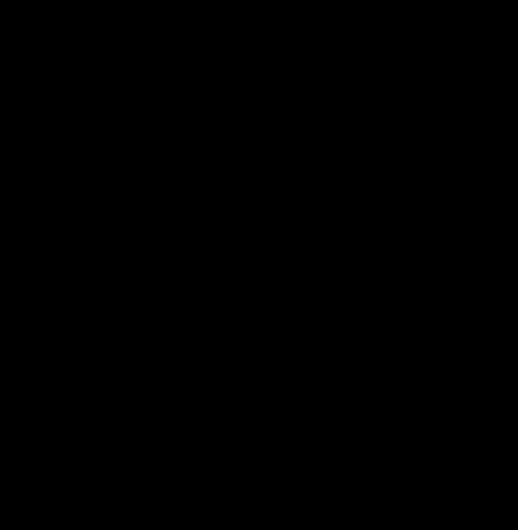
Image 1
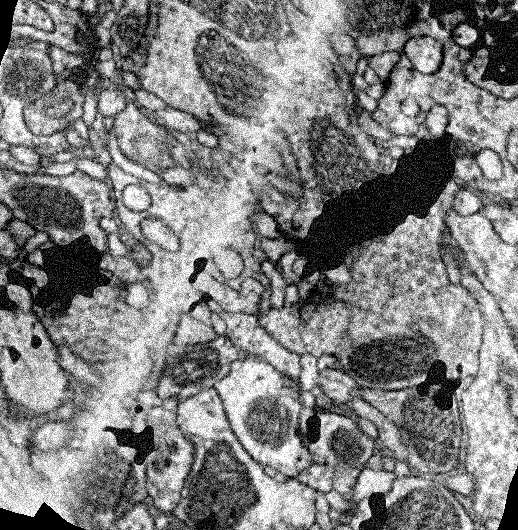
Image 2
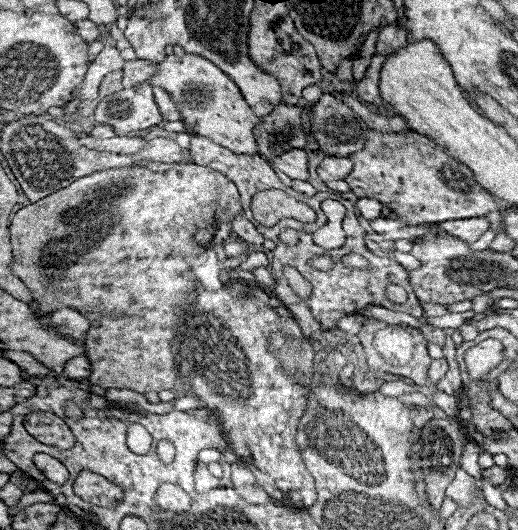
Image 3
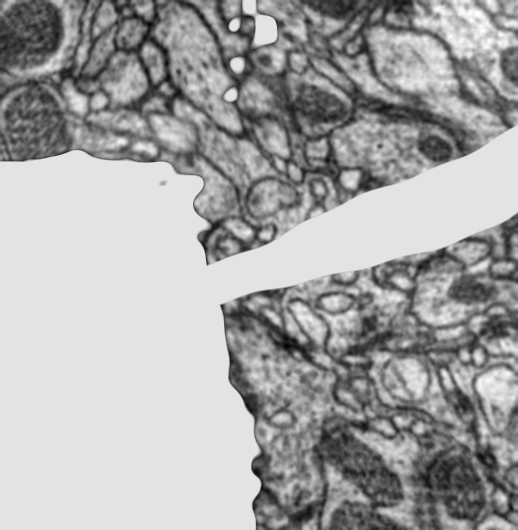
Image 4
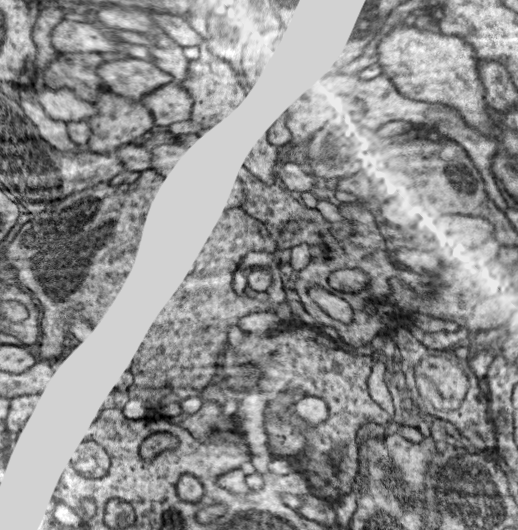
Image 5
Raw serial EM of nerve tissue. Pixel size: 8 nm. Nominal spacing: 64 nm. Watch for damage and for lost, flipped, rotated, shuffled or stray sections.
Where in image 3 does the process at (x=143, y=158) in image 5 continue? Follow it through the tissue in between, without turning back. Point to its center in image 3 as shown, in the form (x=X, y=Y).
(x=126, y=145)

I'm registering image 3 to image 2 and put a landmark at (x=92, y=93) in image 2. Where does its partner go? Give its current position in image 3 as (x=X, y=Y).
(x=456, y=378)

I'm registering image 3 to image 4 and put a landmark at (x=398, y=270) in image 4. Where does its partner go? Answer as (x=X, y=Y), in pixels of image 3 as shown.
(x=390, y=241)

